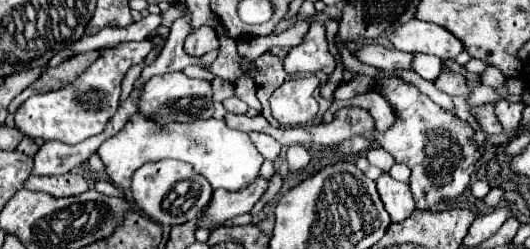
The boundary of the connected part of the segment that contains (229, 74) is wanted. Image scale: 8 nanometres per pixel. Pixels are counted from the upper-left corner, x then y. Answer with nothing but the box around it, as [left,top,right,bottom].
[210,42,242,82]

